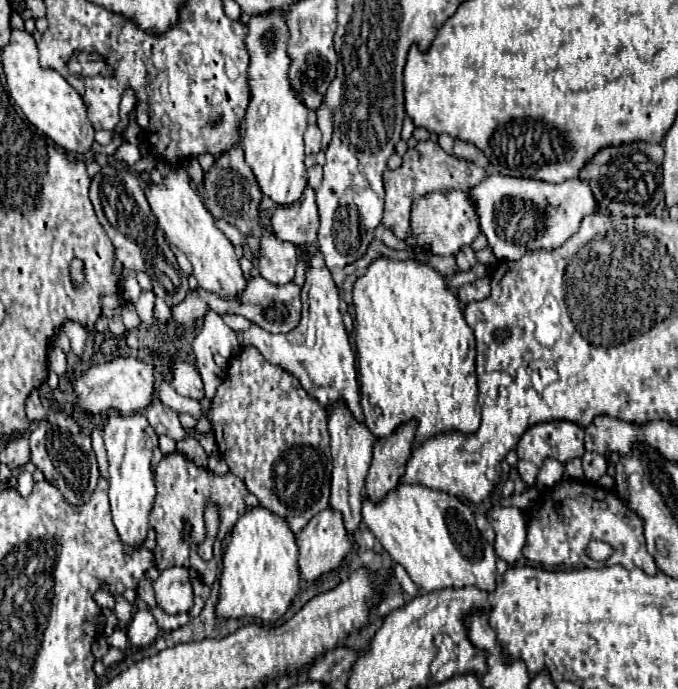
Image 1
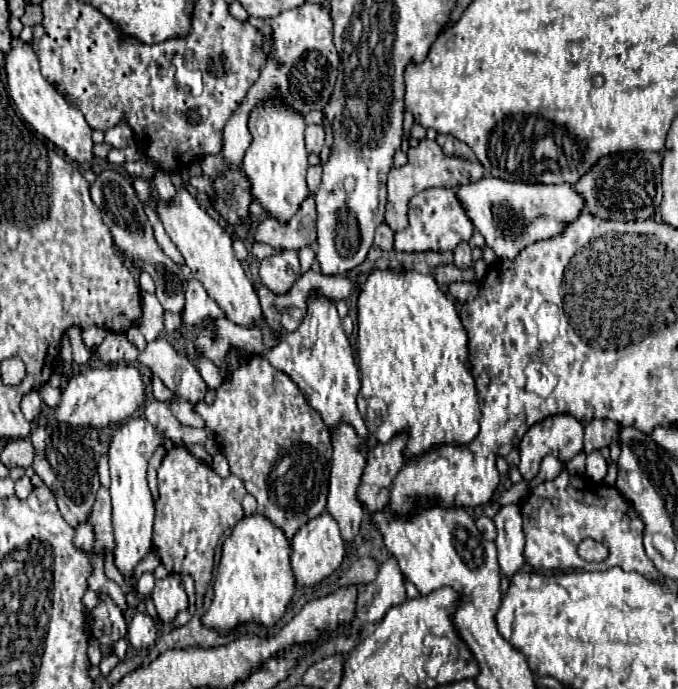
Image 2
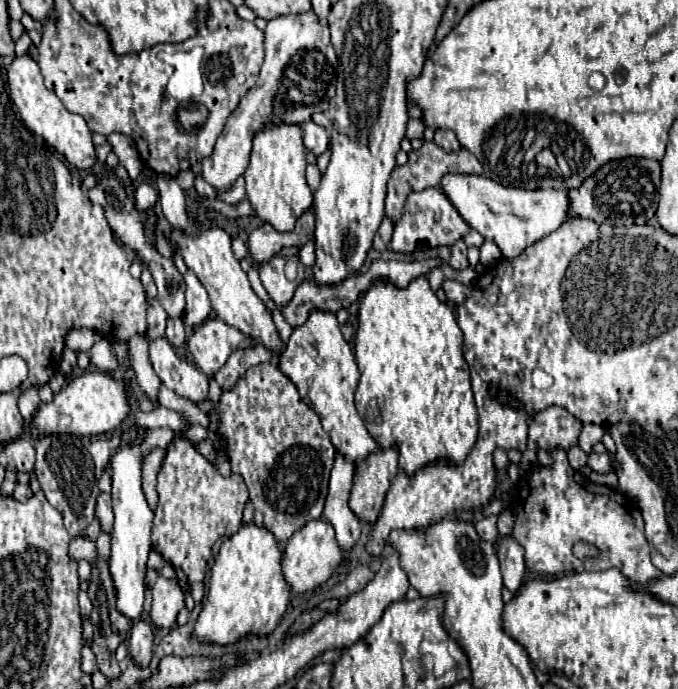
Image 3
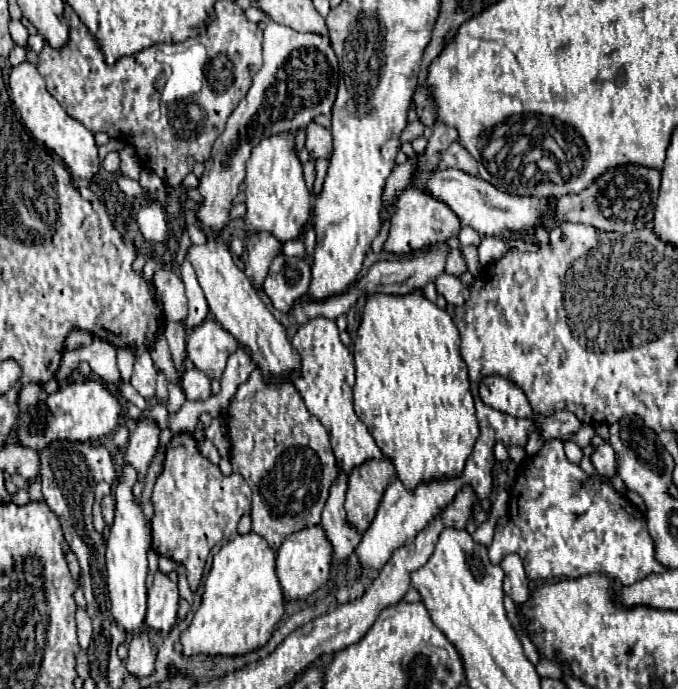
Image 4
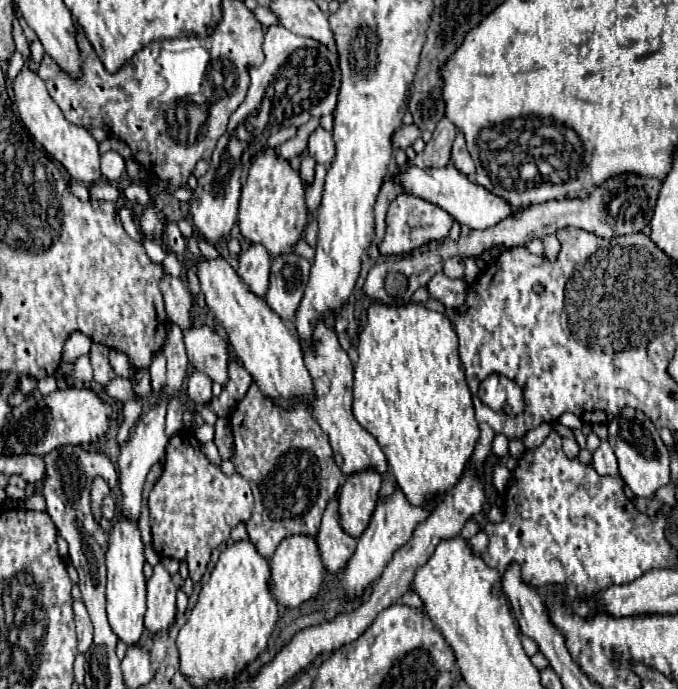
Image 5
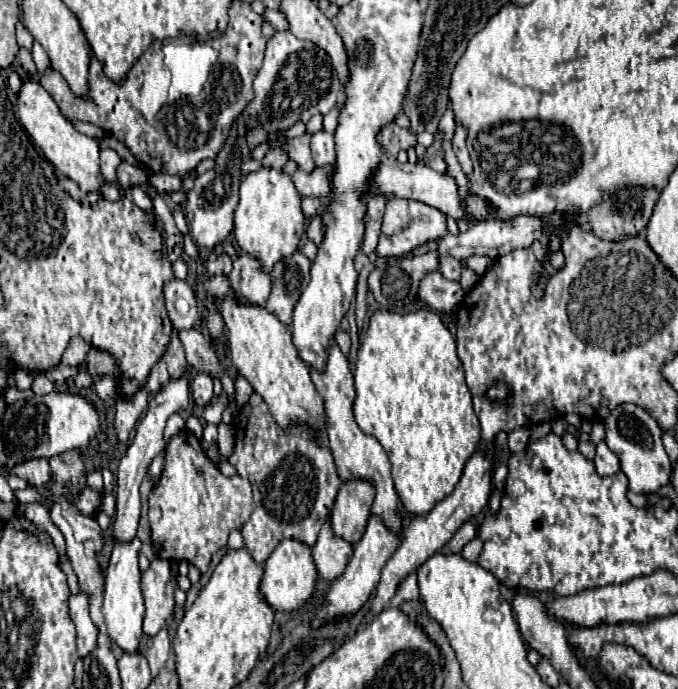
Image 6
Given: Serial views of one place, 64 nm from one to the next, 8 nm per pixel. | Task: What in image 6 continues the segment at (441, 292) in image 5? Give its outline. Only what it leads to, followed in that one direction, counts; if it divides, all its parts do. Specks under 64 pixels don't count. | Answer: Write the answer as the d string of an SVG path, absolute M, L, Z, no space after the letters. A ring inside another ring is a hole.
M428 272L418 286L418 298L434 312L448 312L462 304L464 292L458 282L444 280L440 272Z

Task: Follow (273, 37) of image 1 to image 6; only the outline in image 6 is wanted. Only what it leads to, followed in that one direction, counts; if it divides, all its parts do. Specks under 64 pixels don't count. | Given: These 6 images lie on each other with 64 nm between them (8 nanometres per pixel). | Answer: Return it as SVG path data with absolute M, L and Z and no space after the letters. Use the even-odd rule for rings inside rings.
M262 168L248 174L240 184L240 202L234 210L234 238L242 252L260 262L262 272L270 274L276 262L292 256L298 250L304 234L304 220L300 196L288 174Z

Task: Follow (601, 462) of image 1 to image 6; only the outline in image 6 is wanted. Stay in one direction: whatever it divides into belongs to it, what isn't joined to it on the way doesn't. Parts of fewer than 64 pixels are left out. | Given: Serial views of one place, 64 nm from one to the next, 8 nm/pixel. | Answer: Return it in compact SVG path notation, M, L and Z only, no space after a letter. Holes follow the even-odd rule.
M600 442L596 446L594 464L596 464L596 472L600 476L610 476L610 474L616 474L620 470L620 458L618 458L618 454L612 452L604 442Z

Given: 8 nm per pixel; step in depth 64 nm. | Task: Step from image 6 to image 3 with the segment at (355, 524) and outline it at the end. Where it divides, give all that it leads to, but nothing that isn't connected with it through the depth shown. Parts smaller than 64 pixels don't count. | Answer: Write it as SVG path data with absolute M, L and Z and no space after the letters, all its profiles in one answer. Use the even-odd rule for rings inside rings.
M394 448L378 450L356 464L348 506L360 522L364 524L376 522L390 480L396 474L398 474L398 452Z

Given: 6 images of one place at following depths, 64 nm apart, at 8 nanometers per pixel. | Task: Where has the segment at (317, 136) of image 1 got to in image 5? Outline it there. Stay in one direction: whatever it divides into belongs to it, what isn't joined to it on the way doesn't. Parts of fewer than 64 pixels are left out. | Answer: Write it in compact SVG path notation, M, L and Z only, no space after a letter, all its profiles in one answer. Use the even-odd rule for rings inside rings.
M316 128L310 134L310 140L308 140L308 152L310 152L310 156L318 164L330 166L332 160L334 160L334 140L332 140L332 134L326 132L324 128Z

